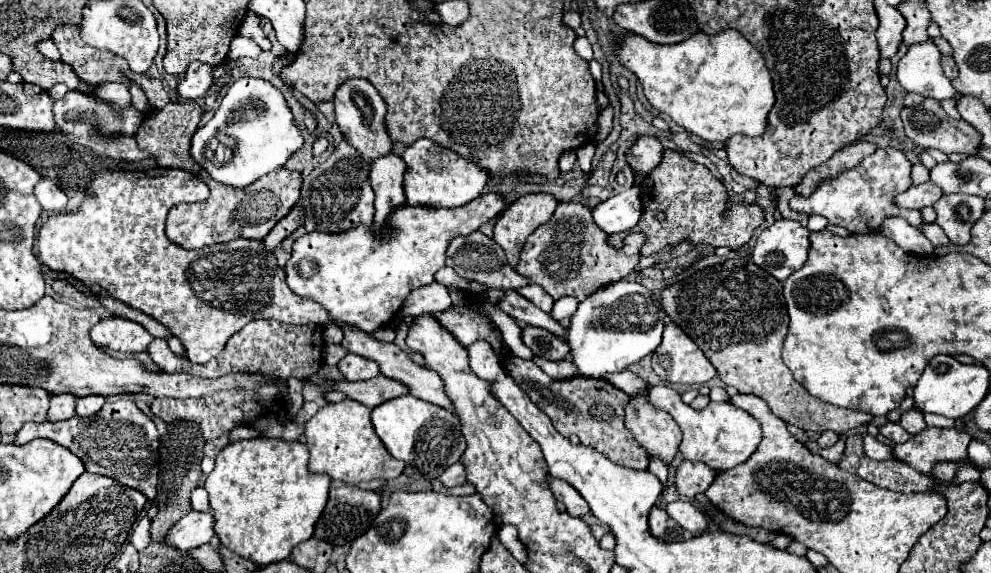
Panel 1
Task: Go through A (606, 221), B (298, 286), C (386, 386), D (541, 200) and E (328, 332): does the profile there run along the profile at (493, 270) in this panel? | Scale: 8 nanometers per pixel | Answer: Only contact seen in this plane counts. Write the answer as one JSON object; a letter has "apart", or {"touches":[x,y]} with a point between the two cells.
{"A":"apart","B":{"touches":[453,239]},"C":"apart","D":{"touches":[504,252]},"E":"apart"}

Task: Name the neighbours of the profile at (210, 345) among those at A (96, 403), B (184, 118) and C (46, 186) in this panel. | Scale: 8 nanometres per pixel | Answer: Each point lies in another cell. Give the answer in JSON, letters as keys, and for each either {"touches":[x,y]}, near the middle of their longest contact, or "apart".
{"A":"apart","B":{"touches":[178,168]},"C":{"touches":[55,212]}}

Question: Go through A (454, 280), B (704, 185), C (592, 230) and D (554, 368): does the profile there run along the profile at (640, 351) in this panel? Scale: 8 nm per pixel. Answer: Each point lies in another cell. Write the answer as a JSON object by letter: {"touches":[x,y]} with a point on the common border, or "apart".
{"A":"apart","B":"apart","C":{"touches":[600,287]},"D":{"touches":[576,368]}}

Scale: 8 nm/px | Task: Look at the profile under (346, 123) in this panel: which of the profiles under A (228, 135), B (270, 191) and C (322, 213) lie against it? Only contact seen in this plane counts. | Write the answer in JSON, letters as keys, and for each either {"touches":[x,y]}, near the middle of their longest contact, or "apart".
{"A":"apart","B":"apart","C":{"touches":[357,150]}}

